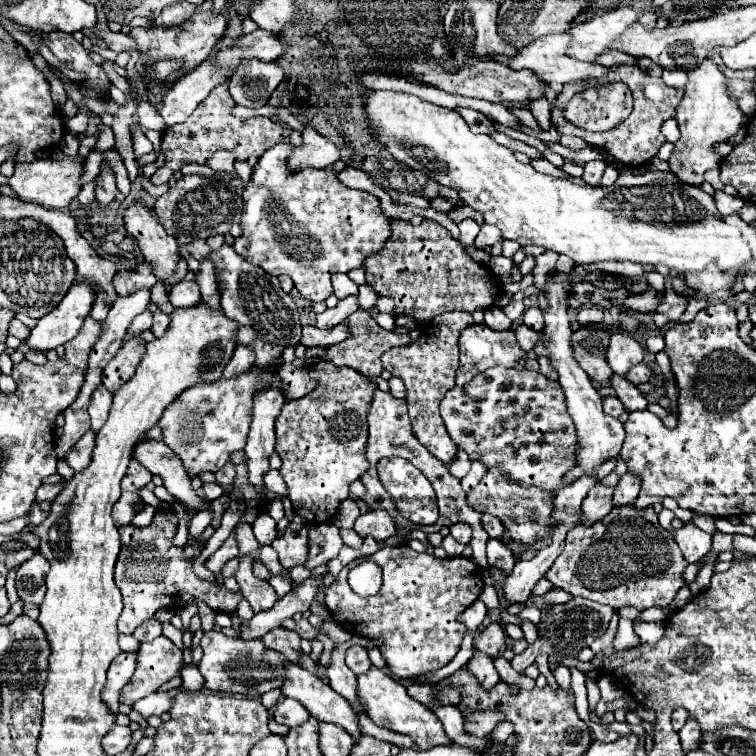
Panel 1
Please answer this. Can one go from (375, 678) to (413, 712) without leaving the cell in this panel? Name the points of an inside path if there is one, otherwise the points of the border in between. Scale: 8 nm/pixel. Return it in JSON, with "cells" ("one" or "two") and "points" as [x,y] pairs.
{"cells":"one","points":[[388,691]]}

